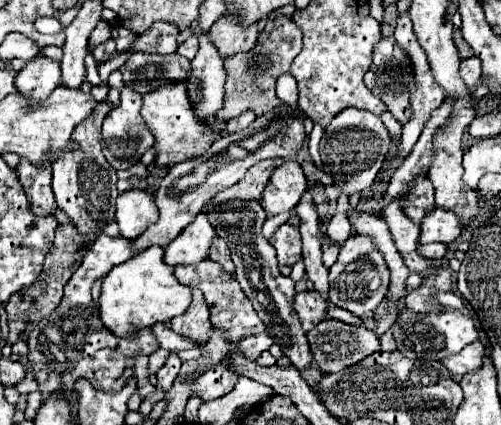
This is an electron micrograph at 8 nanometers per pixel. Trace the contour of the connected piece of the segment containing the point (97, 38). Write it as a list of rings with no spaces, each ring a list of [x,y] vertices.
[[[101,19],[101,21],[97,23],[97,27],[93,29],[91,37],[89,37],[89,47],[95,47],[95,45],[99,45],[99,43],[105,43],[109,37],[111,37],[111,25]]]

